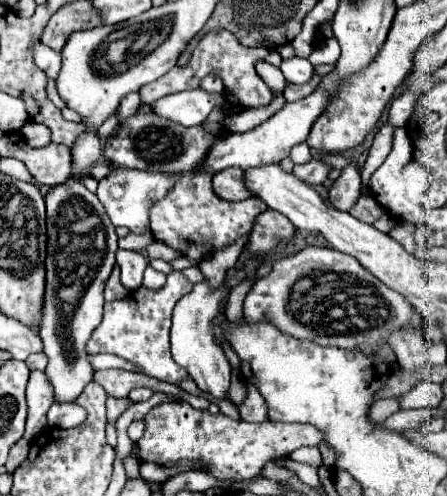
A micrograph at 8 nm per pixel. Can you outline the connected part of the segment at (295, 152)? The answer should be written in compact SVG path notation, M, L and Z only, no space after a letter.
M303 142L303 144L297 144L293 150L291 150L291 160L295 164L307 164L311 160L311 154L309 154L309 146Z

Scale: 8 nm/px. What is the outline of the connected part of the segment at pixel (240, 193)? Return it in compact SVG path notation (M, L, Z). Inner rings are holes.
M225 168L213 176L213 190L219 198L225 200L243 200L251 192L245 186L245 172L241 168Z

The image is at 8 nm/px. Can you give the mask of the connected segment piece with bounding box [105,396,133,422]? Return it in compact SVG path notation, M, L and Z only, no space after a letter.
M107 396L107 420L109 422L115 422L119 416L121 416L121 412L129 406L129 404L133 404L131 400L121 400L121 398L113 398L113 396Z

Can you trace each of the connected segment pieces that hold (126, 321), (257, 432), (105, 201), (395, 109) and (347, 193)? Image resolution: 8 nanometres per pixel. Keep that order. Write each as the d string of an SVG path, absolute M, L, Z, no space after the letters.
M171 272L167 276L167 282L157 290L149 290L149 288L141 286L139 290L131 292L123 300L105 302L103 322L91 334L91 340L87 342L87 354L107 352L107 354L121 356L121 358L137 364L139 368L143 368L143 372L147 376L153 376L157 380L165 380L171 384L177 384L179 380L187 378L189 374L185 372L185 368L175 364L175 360L171 356L169 328L171 328L171 312L173 312L175 304L185 294L189 294L191 288L193 288L193 284L189 280L185 280L185 276L181 276L181 272Z
M165 402L155 406L145 418L145 434L139 440L141 460L157 464L175 464L177 460L203 460L207 462L207 474L219 480L249 480L259 476L269 460L289 456L299 446L317 446L321 432L309 424L285 424L285 422L261 422L249 424L233 420L225 414L209 414L207 410L195 410L187 402Z
M113 170L109 172L97 188L97 198L105 206L111 222L115 226L127 226L133 234L149 234L149 208L153 202L163 198L173 186L173 178L165 174L151 174L139 170Z
M403 92L399 98L395 98L393 104L391 104L391 108L389 108L389 120L387 122L391 126L395 126L395 128L405 126L407 120L409 120L409 116L411 116L411 112L413 112L413 108L415 108L417 98L419 98L419 94L413 96L411 92Z
M351 164L341 172L341 178L337 182L333 182L333 186L329 190L329 200L337 210L349 212L359 196L361 196L359 166Z

